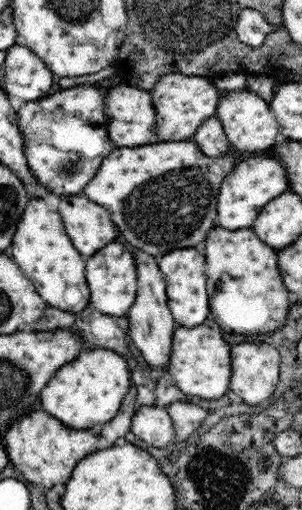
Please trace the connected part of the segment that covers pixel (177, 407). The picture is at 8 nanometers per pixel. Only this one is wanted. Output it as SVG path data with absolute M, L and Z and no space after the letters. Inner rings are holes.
M190 400L173 402L166 409L173 421L173 427L175 427L177 443L187 441L195 430L199 430L208 413L203 407L192 403Z

